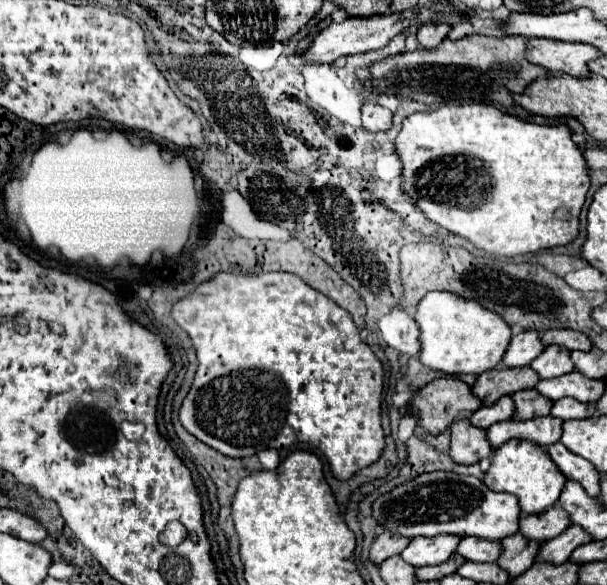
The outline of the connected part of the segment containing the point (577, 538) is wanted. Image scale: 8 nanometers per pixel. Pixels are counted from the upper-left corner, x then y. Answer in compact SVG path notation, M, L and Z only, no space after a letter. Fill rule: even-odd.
M569 526L557 538L553 538L549 542L543 542L535 560L537 562L549 562L549 564L563 564L577 546L583 546L589 540L591 538L581 528Z

